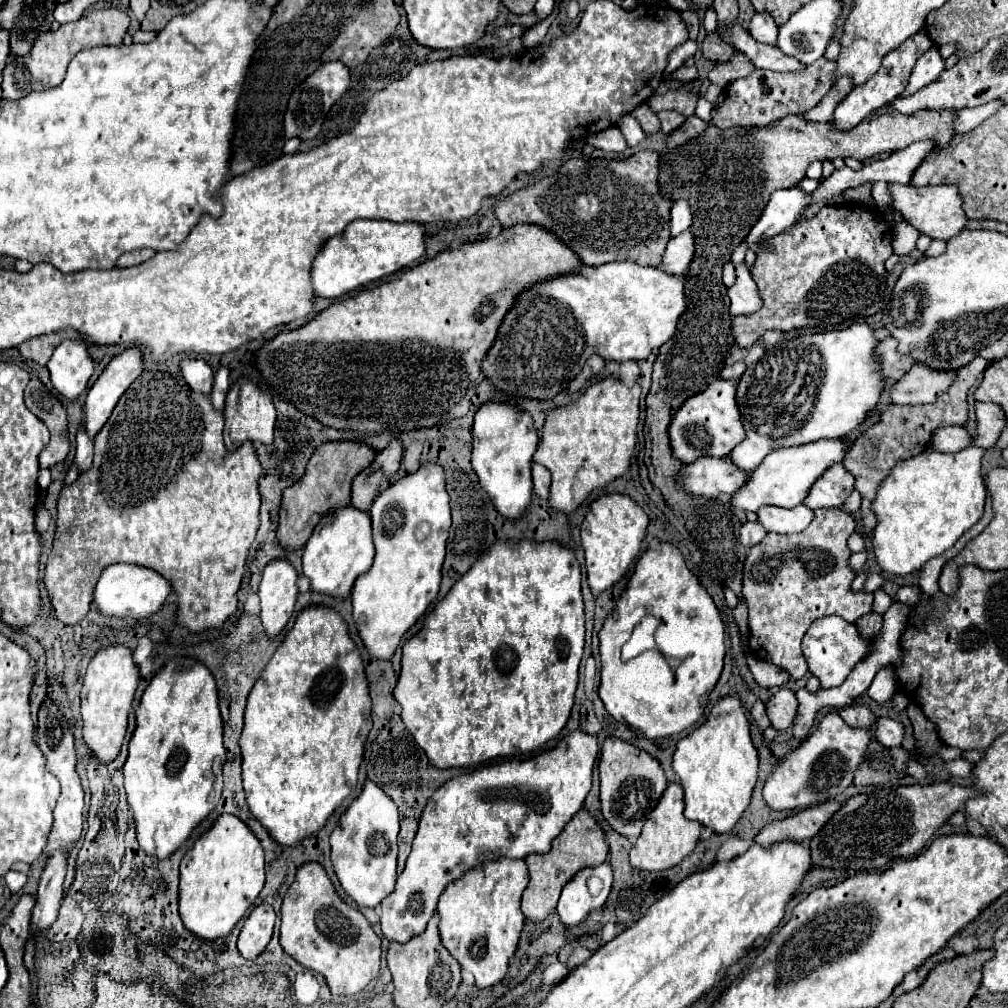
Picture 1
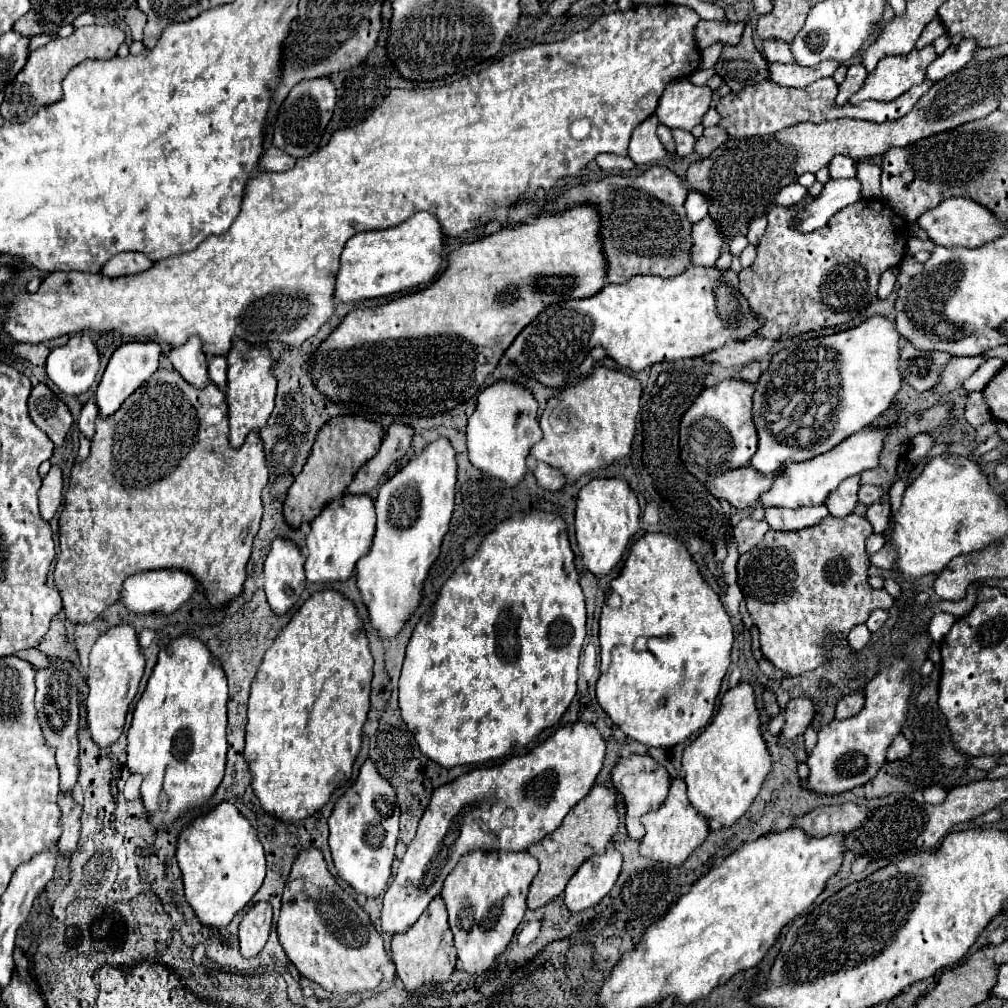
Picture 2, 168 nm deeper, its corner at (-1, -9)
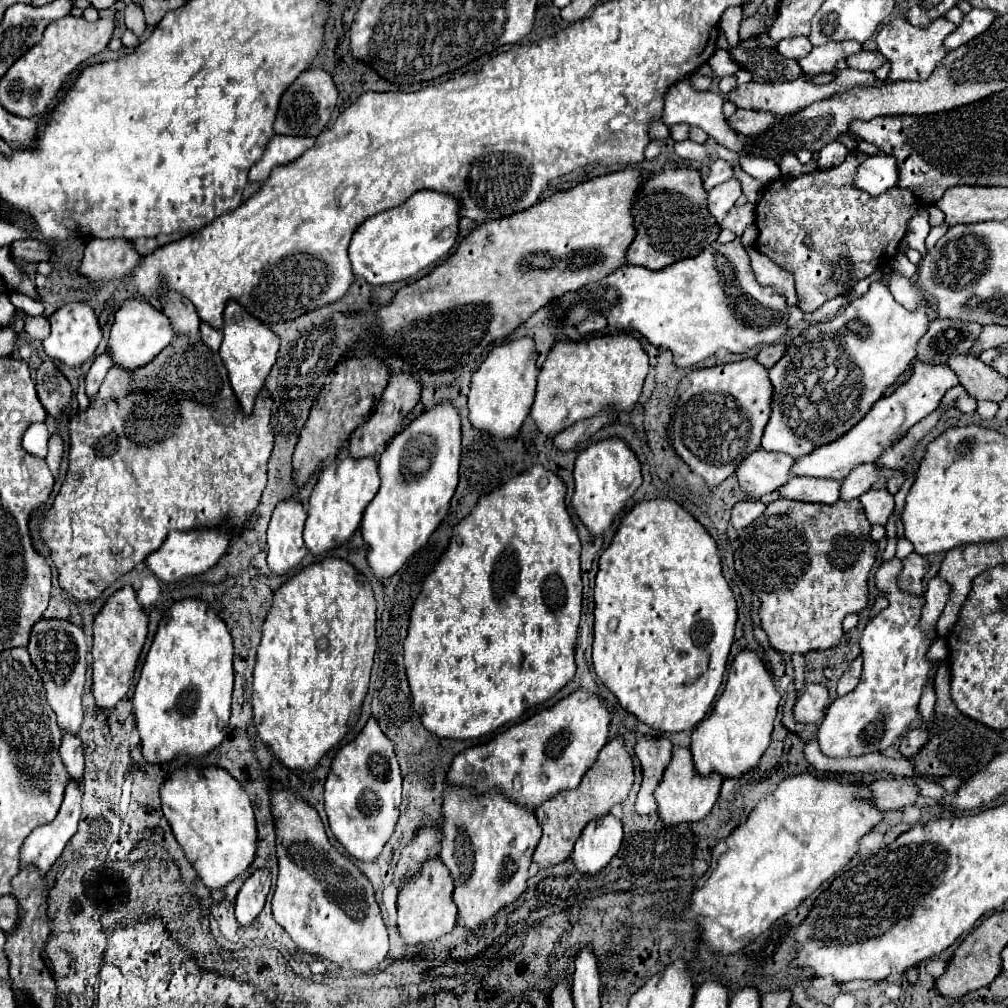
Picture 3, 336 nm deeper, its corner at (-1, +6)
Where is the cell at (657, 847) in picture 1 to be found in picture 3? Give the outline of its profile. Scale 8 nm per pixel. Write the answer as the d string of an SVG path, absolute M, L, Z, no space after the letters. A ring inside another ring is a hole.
M677 748L673 750L673 758L665 770L665 776L661 780L661 784L655 790L655 802L657 802L657 814L661 818L661 822L665 826L675 826L675 824L685 824L685 822L699 822L703 820L717 796L719 796L719 788L721 788L721 778L717 774L711 774L707 778L701 778L695 772L693 760L691 760L691 752L689 748Z

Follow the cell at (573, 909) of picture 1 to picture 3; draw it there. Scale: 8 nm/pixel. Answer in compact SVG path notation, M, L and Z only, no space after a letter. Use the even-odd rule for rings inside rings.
M613 814L589 822L579 840L575 842L575 850L571 854L577 872L581 874L601 872L619 852L621 840L623 828Z

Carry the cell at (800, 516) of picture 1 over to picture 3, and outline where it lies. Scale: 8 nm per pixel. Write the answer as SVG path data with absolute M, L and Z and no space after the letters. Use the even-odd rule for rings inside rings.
M791 478L783 488L779 488L779 496L795 502L817 502L817 504L833 504L839 500L839 480L817 480L817 478Z

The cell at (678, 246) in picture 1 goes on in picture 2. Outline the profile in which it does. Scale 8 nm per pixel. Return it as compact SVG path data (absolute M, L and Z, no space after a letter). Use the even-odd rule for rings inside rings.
M707 215L699 223L693 225L693 247L691 257L693 265L713 267L717 257L721 255L721 249L725 247L725 235L719 231L719 223Z

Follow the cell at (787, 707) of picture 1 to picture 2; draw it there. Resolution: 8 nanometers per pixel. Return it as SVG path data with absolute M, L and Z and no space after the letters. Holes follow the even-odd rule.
M807 697L791 699L787 703L787 721L783 727L783 735L787 739L795 739L797 735L803 735L805 729L815 719L815 703Z

